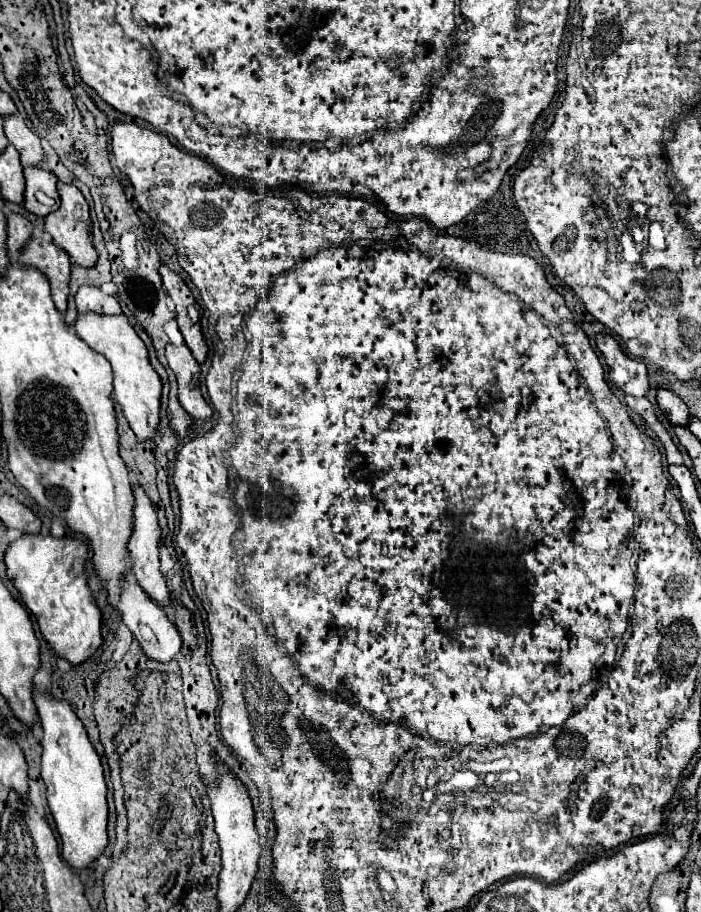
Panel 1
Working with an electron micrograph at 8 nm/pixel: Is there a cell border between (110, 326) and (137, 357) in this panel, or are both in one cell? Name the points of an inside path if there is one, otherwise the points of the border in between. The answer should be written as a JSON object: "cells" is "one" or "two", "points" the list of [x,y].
{"cells":"one","points":[[124,339]]}

